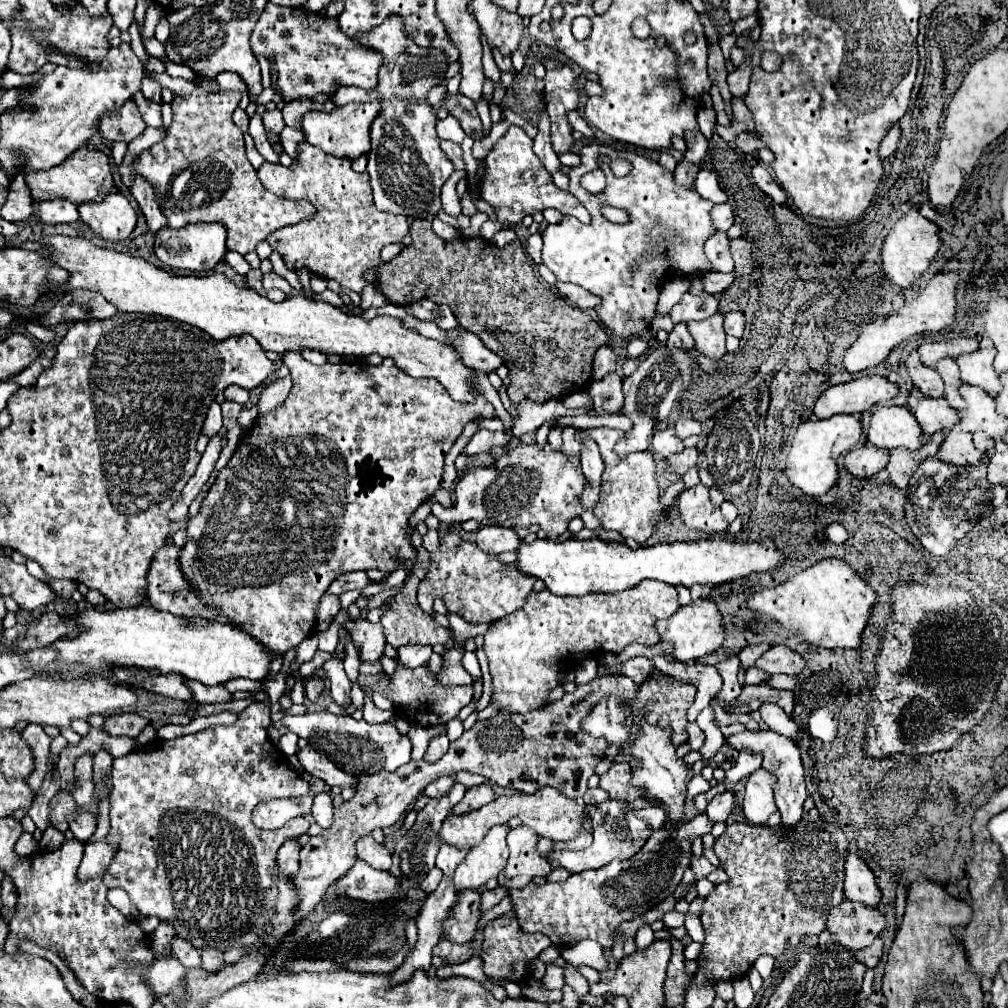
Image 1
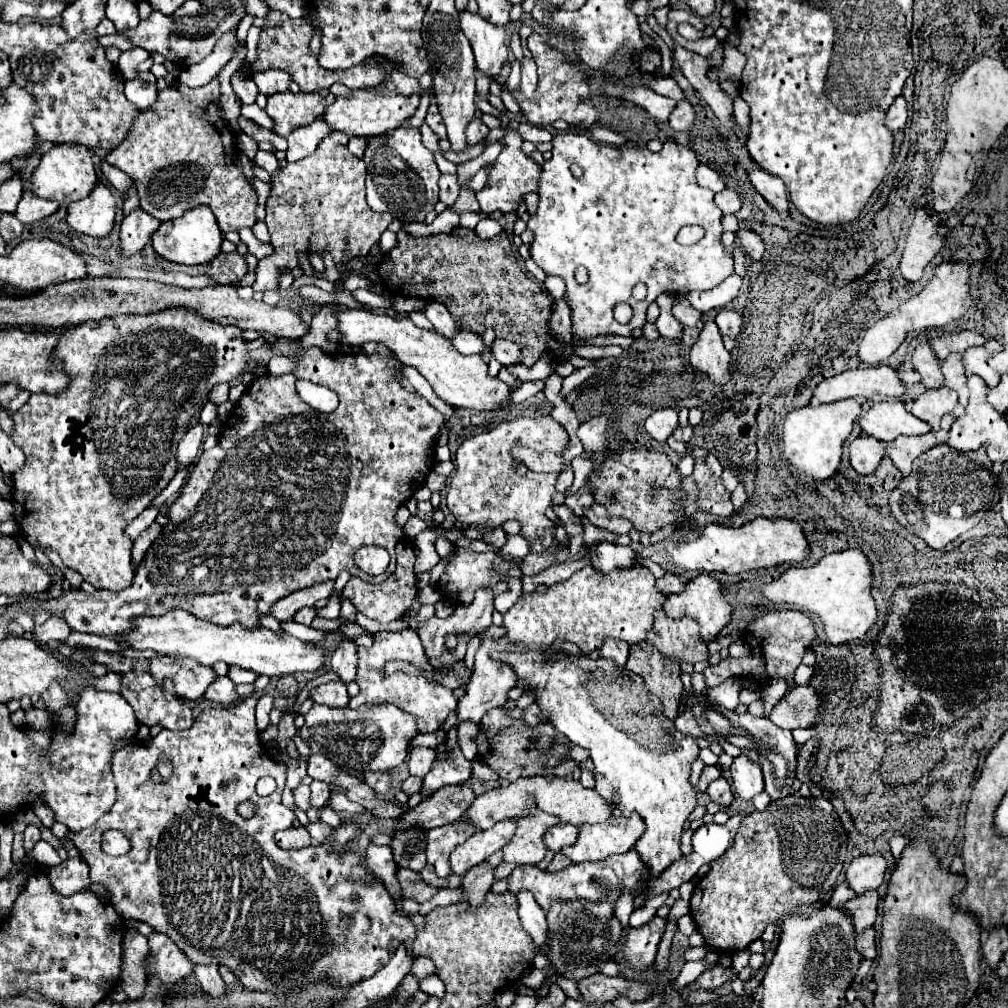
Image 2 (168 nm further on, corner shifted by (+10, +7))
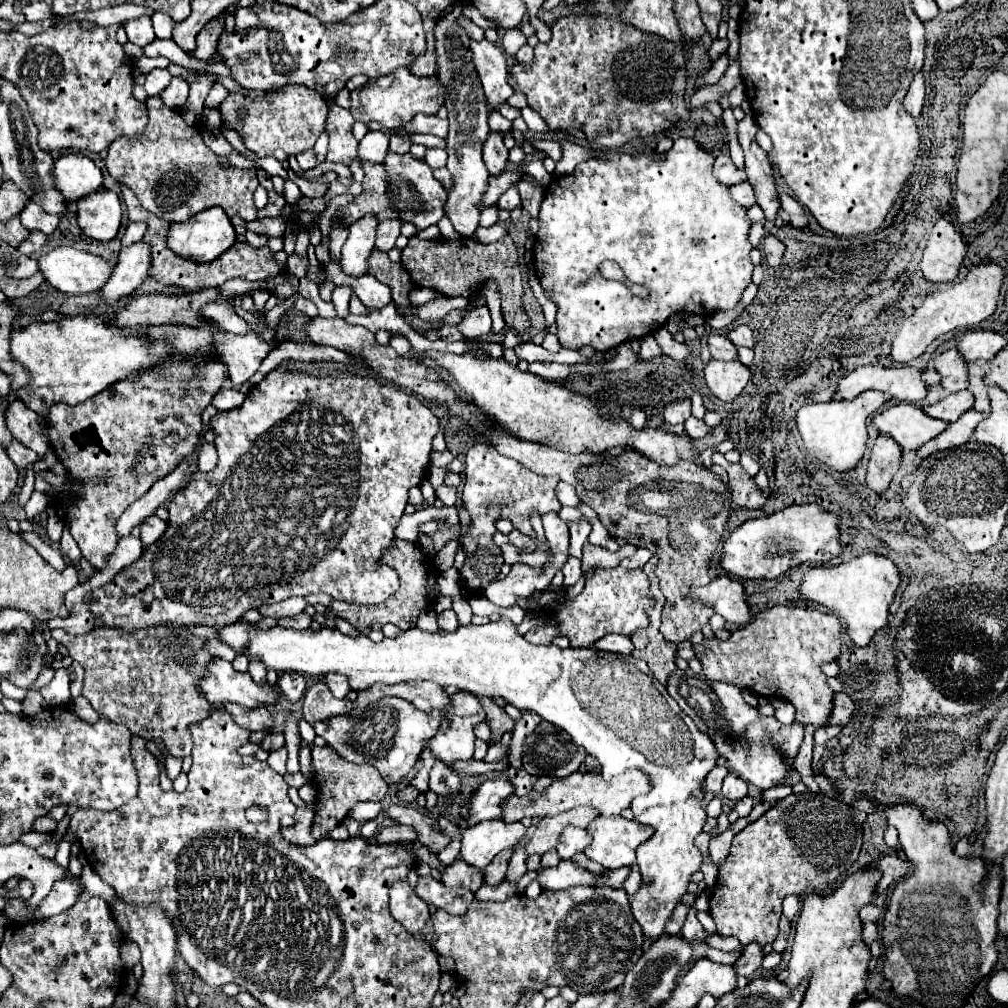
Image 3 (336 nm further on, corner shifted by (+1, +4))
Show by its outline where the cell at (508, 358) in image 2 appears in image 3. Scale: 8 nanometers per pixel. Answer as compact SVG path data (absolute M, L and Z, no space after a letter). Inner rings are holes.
M532 363L530 365L530 371L534 375L540 375L544 379L550 379L550 381L558 381L558 383L564 383L570 375L570 367L568 365L560 365L560 363Z

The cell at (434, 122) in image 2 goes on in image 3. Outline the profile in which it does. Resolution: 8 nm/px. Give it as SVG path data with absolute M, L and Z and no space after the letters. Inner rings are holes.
M418 113L404 125L404 129L408 133L430 133L430 135L436 135L436 137L444 139L446 133L448 133L448 119Z

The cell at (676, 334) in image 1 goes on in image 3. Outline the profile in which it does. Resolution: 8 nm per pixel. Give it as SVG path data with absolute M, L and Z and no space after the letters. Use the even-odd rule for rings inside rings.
M708 335L708 349L712 359L720 359L720 361L732 361L738 359L738 351L736 345L730 343L728 337L724 335Z

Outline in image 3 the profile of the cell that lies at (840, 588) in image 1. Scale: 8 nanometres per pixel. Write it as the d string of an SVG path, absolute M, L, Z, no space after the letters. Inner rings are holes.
M864 553L836 567L810 569L804 577L804 583L800 585L800 593L806 599L812 599L814 603L828 607L830 613L838 615L844 621L852 641L858 647L866 647L872 635L886 627L888 607L894 601L894 593L900 583L900 571L890 559L876 553Z

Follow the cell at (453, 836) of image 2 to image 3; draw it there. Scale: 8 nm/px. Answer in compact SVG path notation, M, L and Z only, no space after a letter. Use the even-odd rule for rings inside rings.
M508 779L484 781L472 795L468 821L458 819L458 825L466 829L480 821L502 817L502 801L506 801L506 797L510 797L512 793L514 793L514 785L510 785Z

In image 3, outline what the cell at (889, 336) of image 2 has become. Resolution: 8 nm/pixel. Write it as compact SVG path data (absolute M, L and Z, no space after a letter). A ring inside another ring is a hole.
M988 263L988 265L978 265L974 269L968 271L968 275L964 277L964 281L954 283L954 287L946 289L946 291L936 291L932 295L928 295L922 303L922 307L908 317L908 321L904 323L904 327L898 331L898 335L892 341L892 359L896 363L906 365L908 361L924 355L926 347L938 339L940 335L954 331L956 327L966 327L966 325L976 325L984 319L988 319L998 305L998 297L1000 297L1000 287L1002 287L1002 279L1004 279L1004 269L996 263Z

